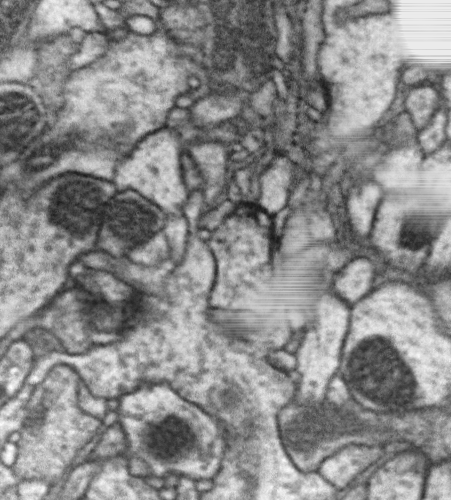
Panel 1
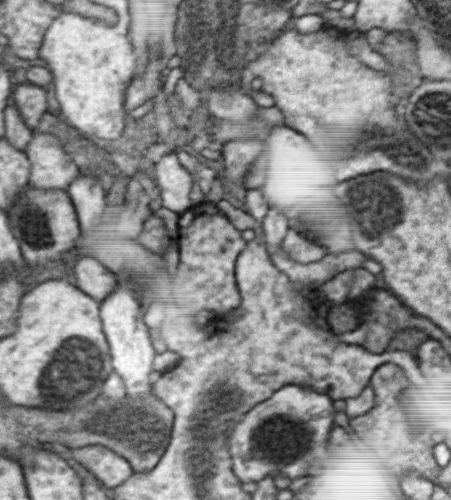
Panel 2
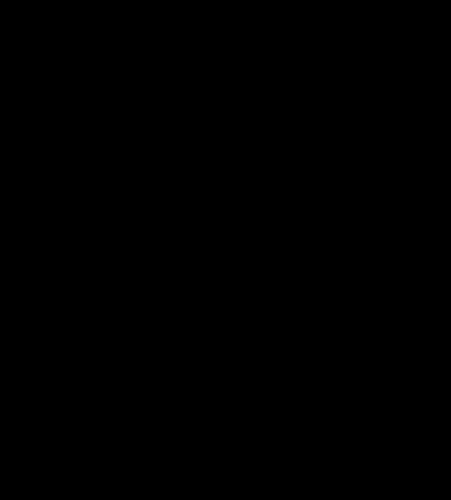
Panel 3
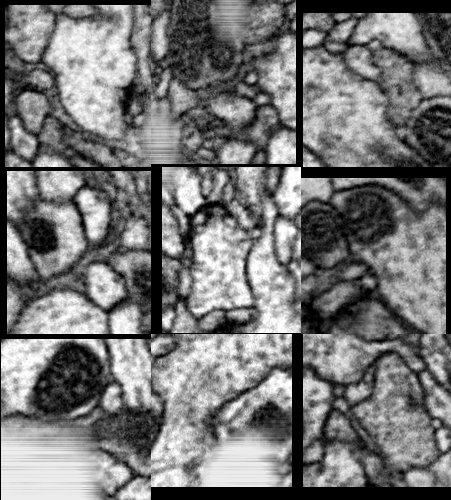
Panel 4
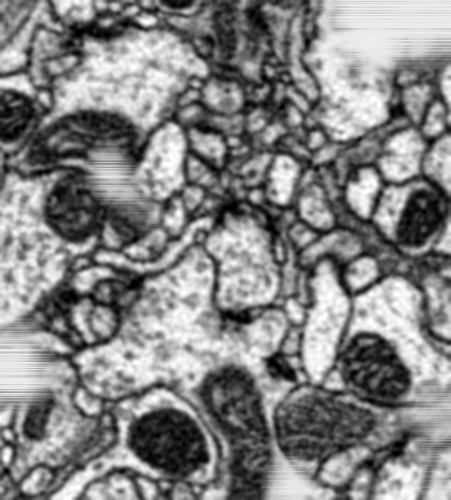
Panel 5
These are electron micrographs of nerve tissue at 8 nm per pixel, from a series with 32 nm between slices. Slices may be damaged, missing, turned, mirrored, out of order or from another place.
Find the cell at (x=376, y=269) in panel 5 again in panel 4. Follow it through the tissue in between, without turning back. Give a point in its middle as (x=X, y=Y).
(x=104, y=288)

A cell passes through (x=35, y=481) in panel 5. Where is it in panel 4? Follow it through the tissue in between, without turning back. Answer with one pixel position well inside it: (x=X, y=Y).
(x=421, y=482)

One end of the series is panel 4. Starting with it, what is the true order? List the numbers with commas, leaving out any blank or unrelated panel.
4, 1, 2, 5

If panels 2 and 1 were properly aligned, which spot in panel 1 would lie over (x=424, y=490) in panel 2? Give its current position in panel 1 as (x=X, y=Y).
(x=26, y=490)

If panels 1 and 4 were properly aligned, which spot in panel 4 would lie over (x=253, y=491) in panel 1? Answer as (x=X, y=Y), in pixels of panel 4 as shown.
(x=188, y=477)

